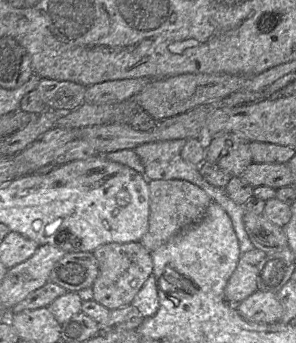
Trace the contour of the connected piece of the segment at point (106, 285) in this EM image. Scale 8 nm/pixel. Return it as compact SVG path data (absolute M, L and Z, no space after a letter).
M140 242L107 243L97 247L92 253L98 262L98 275L91 286L92 299L109 310L131 304L153 272L151 253Z

